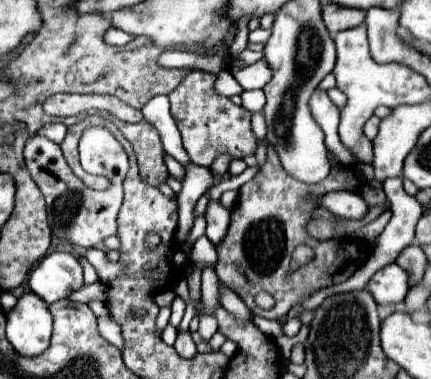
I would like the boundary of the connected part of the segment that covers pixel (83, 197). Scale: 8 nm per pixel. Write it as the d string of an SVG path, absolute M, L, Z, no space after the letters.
M39 134L33 136L25 146L25 166L45 196L49 228L57 238L81 248L95 248L101 244L101 240L117 234L117 214L123 202L121 182L113 182L111 190L107 188L103 192L87 188L67 166L61 148Z

